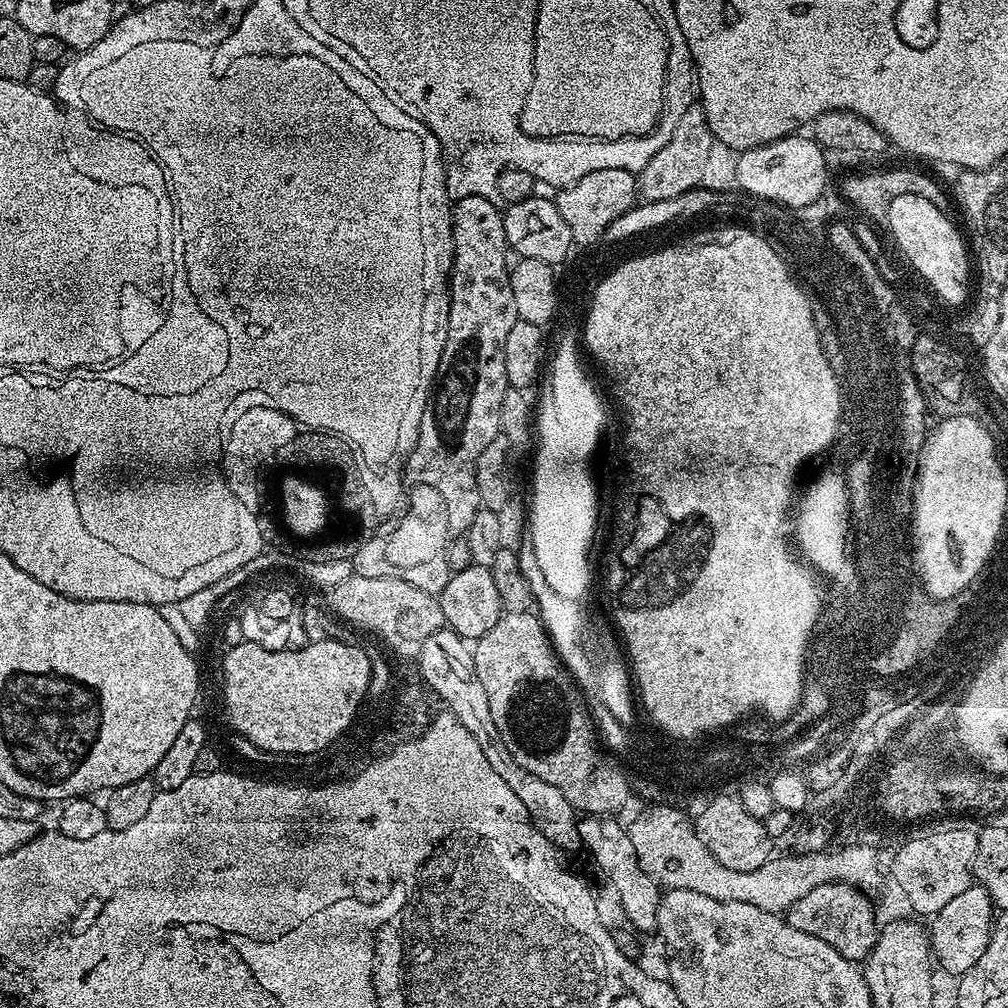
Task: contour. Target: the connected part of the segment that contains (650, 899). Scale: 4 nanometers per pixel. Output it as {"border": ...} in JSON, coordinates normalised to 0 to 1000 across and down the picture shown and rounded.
{"border":[[[585,808],[574,813],[573,821],[578,840],[584,843],[592,859],[601,866],[606,879],[611,883],[613,895],[622,911],[620,914],[635,927],[645,924],[648,926],[653,921],[653,899],[657,883],[637,861],[622,820],[611,814],[610,811]]]}

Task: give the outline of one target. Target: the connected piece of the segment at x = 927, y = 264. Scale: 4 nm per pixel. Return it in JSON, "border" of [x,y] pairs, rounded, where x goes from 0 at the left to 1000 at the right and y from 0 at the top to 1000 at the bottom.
{"border":[[[910,192],[892,193],[887,196],[882,204],[881,215],[879,217],[879,225],[882,231],[893,234],[893,242],[899,243],[899,249],[907,252],[909,258],[909,266],[914,266],[918,273],[925,277],[925,282],[933,285],[933,290],[940,293],[940,298],[953,298],[953,296],[961,296],[962,288],[960,288],[960,262],[962,266],[962,250],[958,245],[957,235],[954,233],[953,227],[944,223],[943,213],[940,210],[931,208],[926,201],[919,200],[917,196],[911,196]]]}

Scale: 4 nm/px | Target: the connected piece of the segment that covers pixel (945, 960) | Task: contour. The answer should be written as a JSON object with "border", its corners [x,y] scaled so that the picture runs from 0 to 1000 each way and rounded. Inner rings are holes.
{"border":[[[971,879],[954,883],[950,891],[945,891],[929,906],[927,916],[929,918],[924,918],[923,921],[925,947],[931,953],[932,959],[934,956],[945,970],[951,970],[958,962],[962,962],[962,958],[966,958],[966,954],[970,954],[970,950],[974,950],[982,935],[986,916],[986,898],[982,887]]]}

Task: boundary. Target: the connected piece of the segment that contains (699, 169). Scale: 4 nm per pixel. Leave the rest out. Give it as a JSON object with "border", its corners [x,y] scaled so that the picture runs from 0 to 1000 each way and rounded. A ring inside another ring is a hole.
{"border":[[[688,101],[677,113],[677,117],[673,117],[671,128],[665,132],[657,149],[653,149],[649,153],[649,157],[645,157],[645,161],[641,161],[641,165],[637,165],[637,169],[631,172],[631,189],[634,197],[648,202],[658,198],[668,198],[687,188],[691,188],[697,182],[695,181],[696,174],[702,169],[702,161],[706,155],[706,143],[708,144],[708,136],[698,116],[698,108],[694,106],[693,102]]]}

